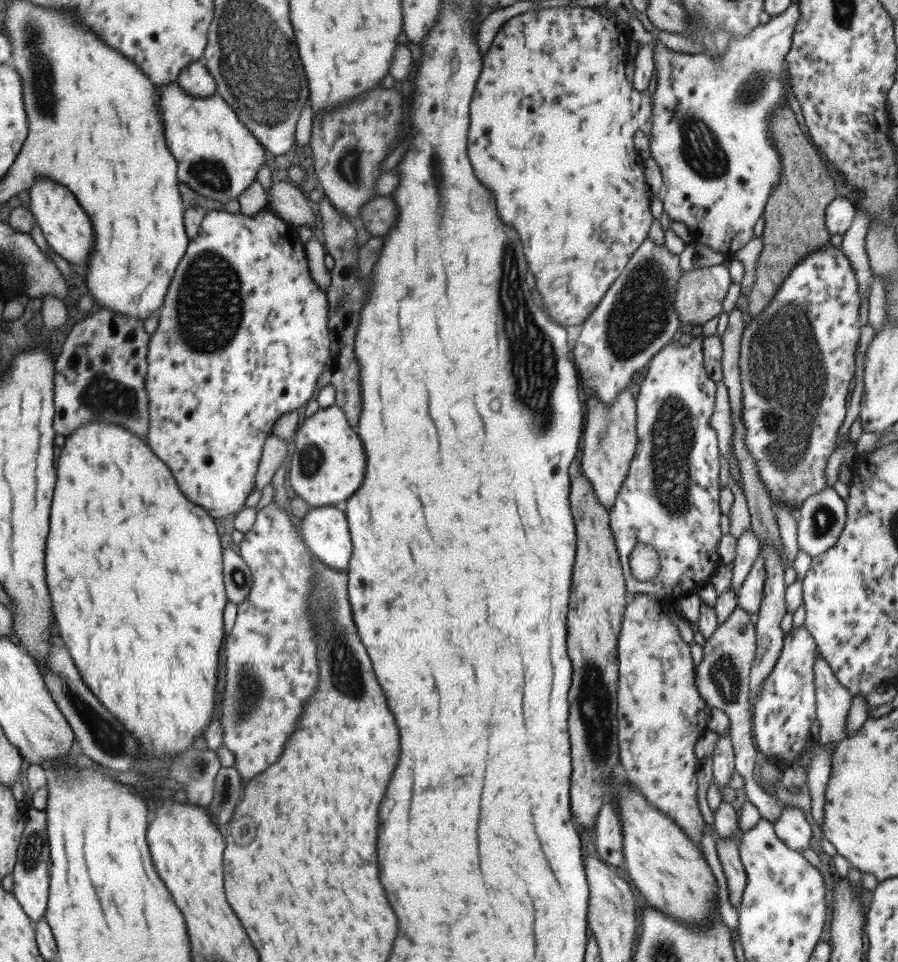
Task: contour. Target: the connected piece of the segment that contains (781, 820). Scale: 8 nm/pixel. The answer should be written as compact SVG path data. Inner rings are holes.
M796 807L781 811L779 818L772 823L776 837L791 850L806 848L811 840L810 823L804 819L804 813Z

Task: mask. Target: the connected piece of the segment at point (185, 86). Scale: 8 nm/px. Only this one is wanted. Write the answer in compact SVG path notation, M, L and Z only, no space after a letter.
M201 60L190 62L184 66L175 81L186 93L197 98L211 96L216 92L215 81Z

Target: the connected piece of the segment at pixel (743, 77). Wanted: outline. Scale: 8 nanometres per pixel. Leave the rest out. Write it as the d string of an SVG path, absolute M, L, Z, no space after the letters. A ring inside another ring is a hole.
M797 2L791 3L781 14L770 18L769 21L763 25L758 24L747 36L740 36L739 38L730 37L725 53L718 56L716 51L707 51L706 53L681 53L670 50L661 43L656 41L652 49L652 61L655 72L655 92L653 93L653 107L650 120L651 139L649 139L649 157L657 163L660 170L662 191L659 198L662 202L663 212L668 216L669 220L676 223L684 224L687 227L687 232L692 238L692 242L699 242L705 246L720 252L724 256L731 257L733 253L741 248L747 241L753 238L753 226L757 222L759 216L764 212L764 207L769 200L771 190L779 184L779 174L781 174L781 156L777 154L773 143L768 137L768 116L775 107L787 105L783 99L783 87L785 84L784 56L789 50L791 44L791 35L799 16L799 9ZM661 102L675 102L675 106L671 108L671 112L667 112L665 120L661 120Z

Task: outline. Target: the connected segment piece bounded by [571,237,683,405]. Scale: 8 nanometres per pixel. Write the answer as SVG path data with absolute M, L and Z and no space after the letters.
M649 237L645 238L598 302L598 306L595 306L582 322L571 354L574 369L577 369L583 378L585 395L595 395L600 401L610 405L615 400L616 394L628 386L631 374L639 369L645 370L649 359L671 341L680 324L673 308L675 286L680 272L683 271L677 263L677 255L669 253L664 245L655 245Z

